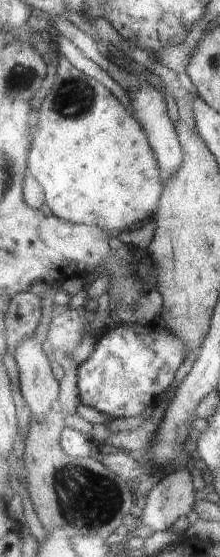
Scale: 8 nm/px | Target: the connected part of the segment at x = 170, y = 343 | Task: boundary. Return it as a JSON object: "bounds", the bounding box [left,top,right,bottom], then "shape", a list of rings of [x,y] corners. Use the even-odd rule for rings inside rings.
{"bounds":[80,323,185,419],"shape":[[[143,323],[113,329],[97,343],[91,359],[80,365],[82,405],[96,408],[114,419],[141,416],[173,387],[185,357],[185,343],[169,329],[153,331],[153,325]]]}

